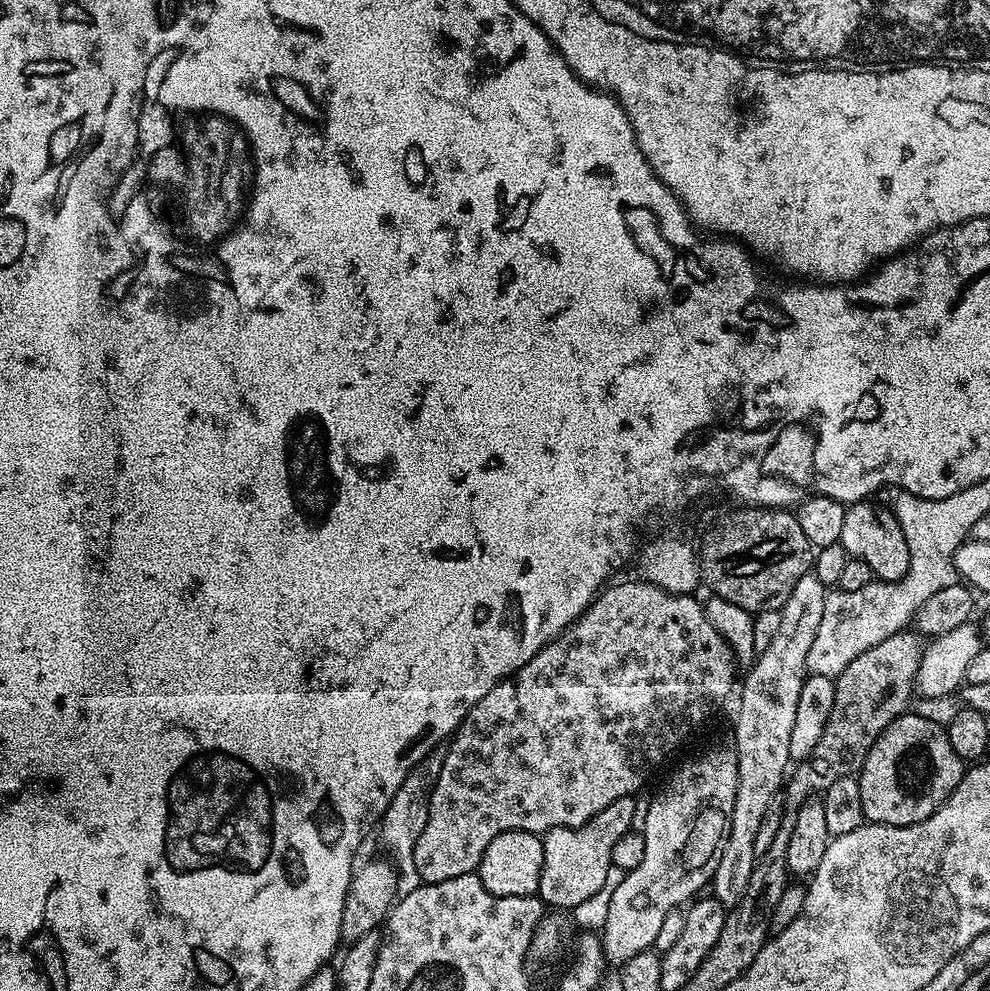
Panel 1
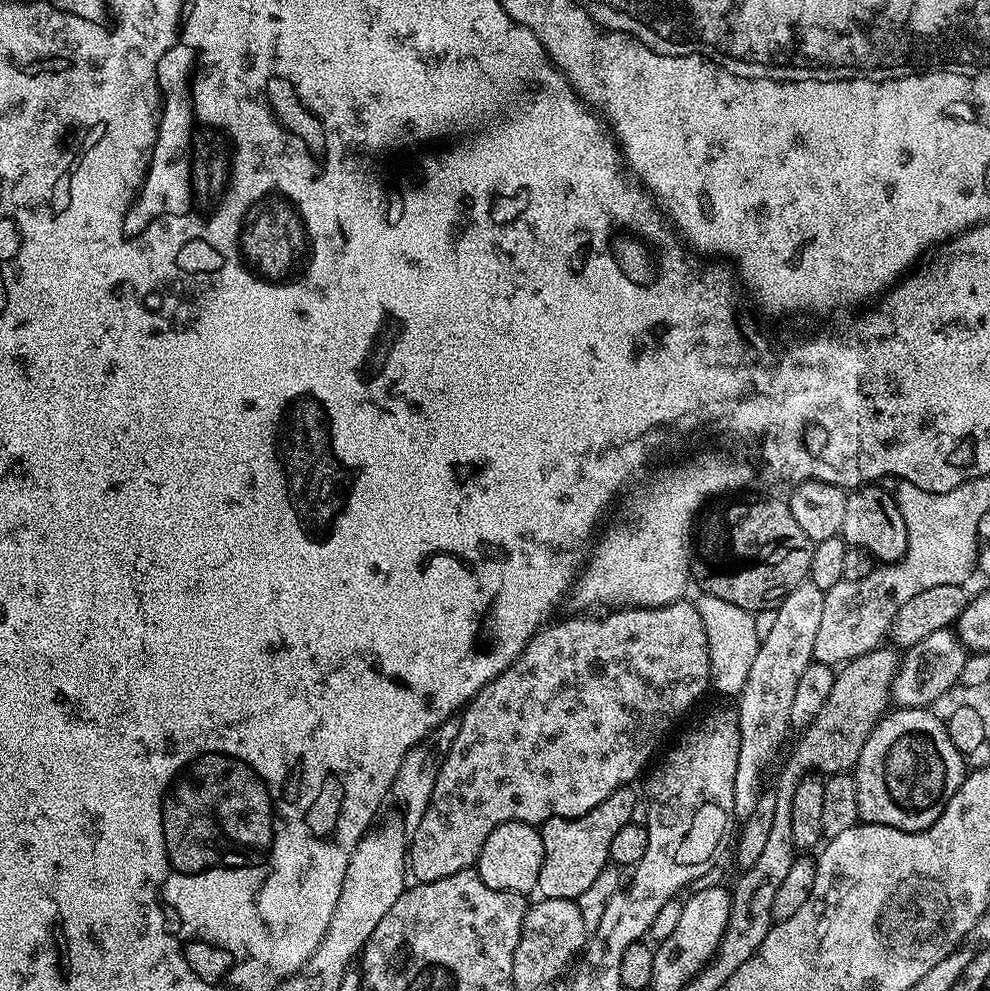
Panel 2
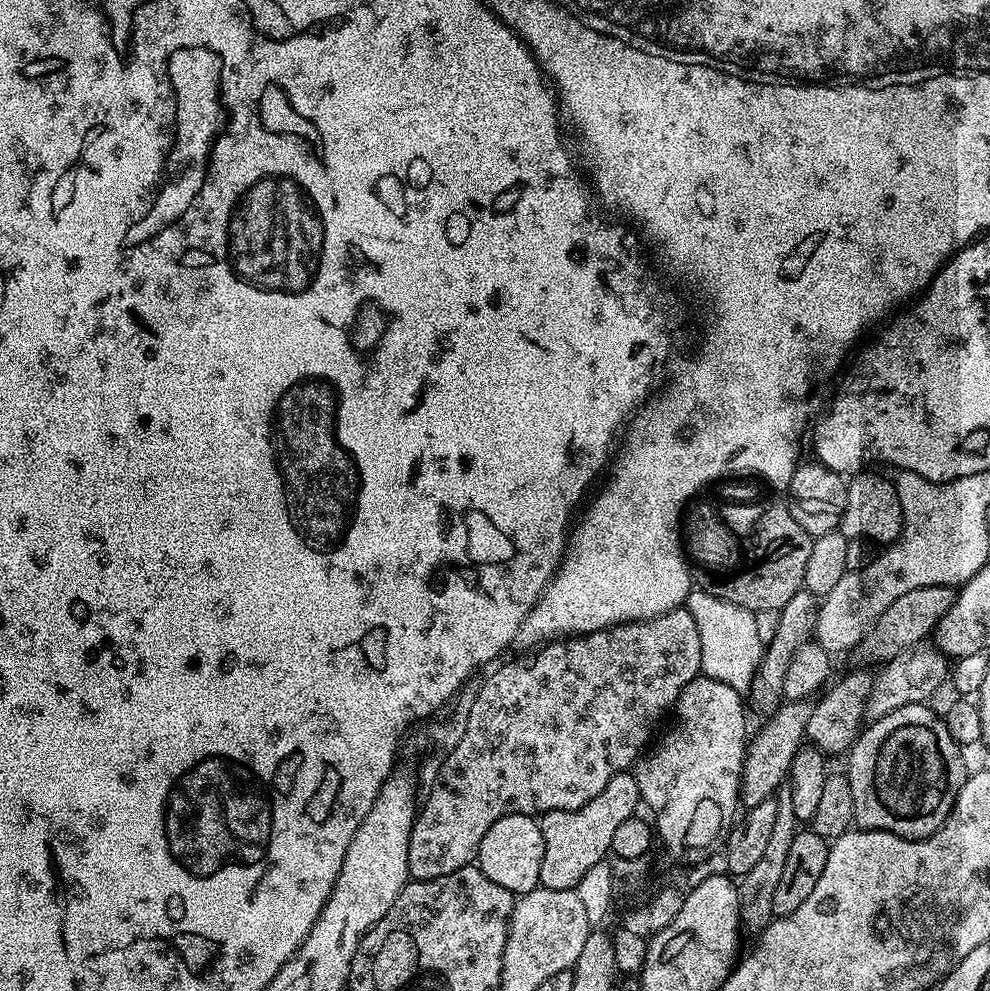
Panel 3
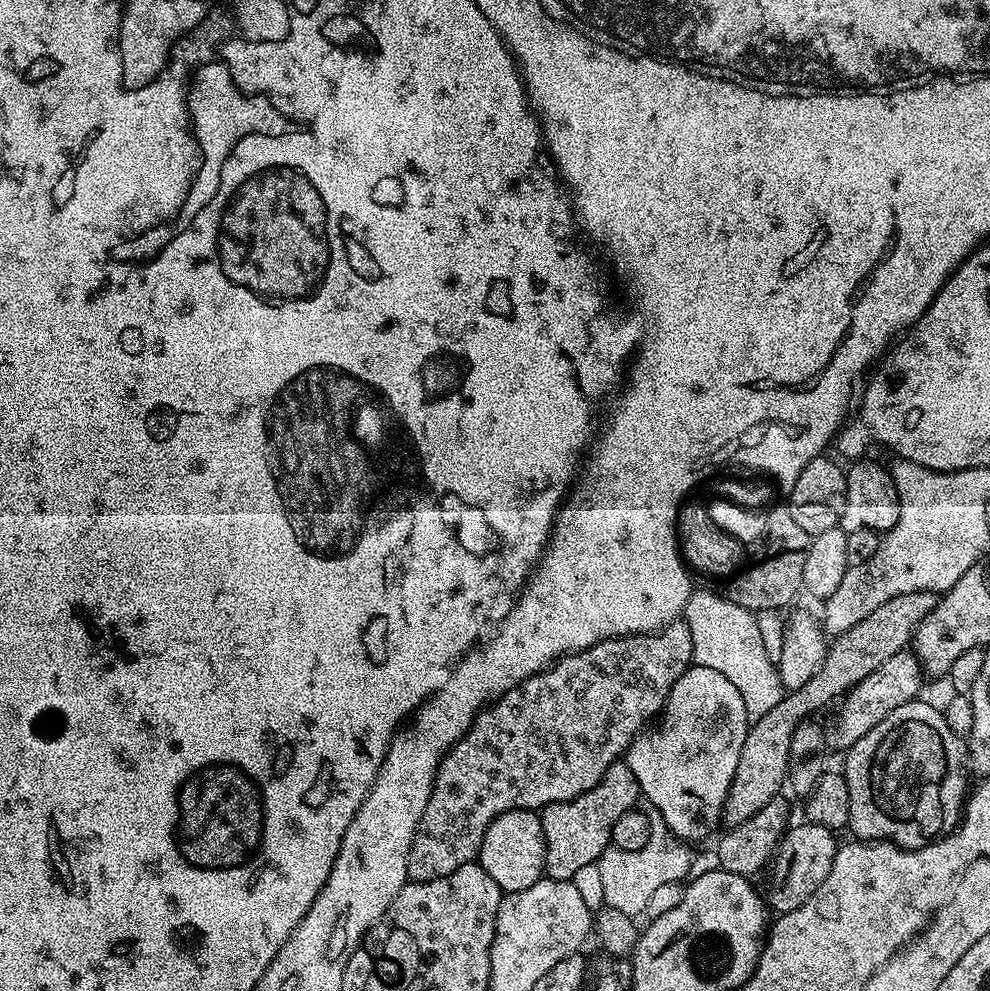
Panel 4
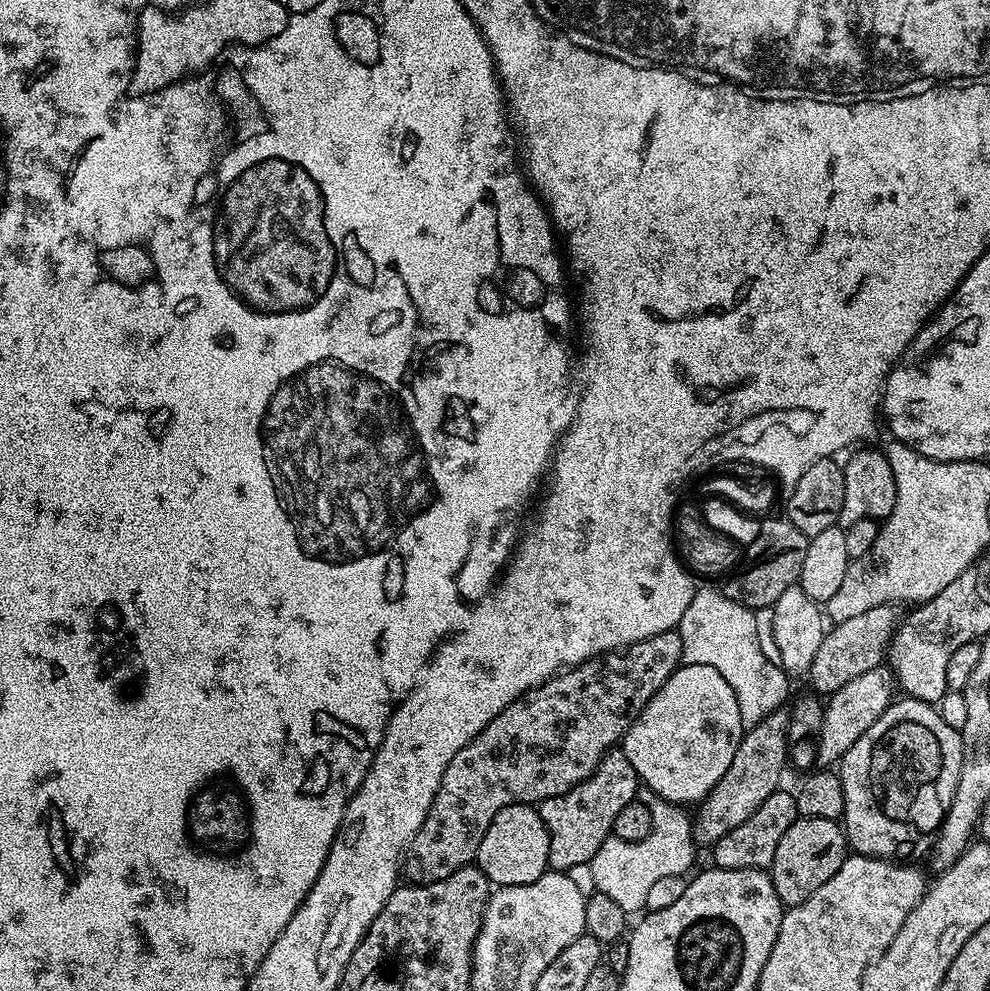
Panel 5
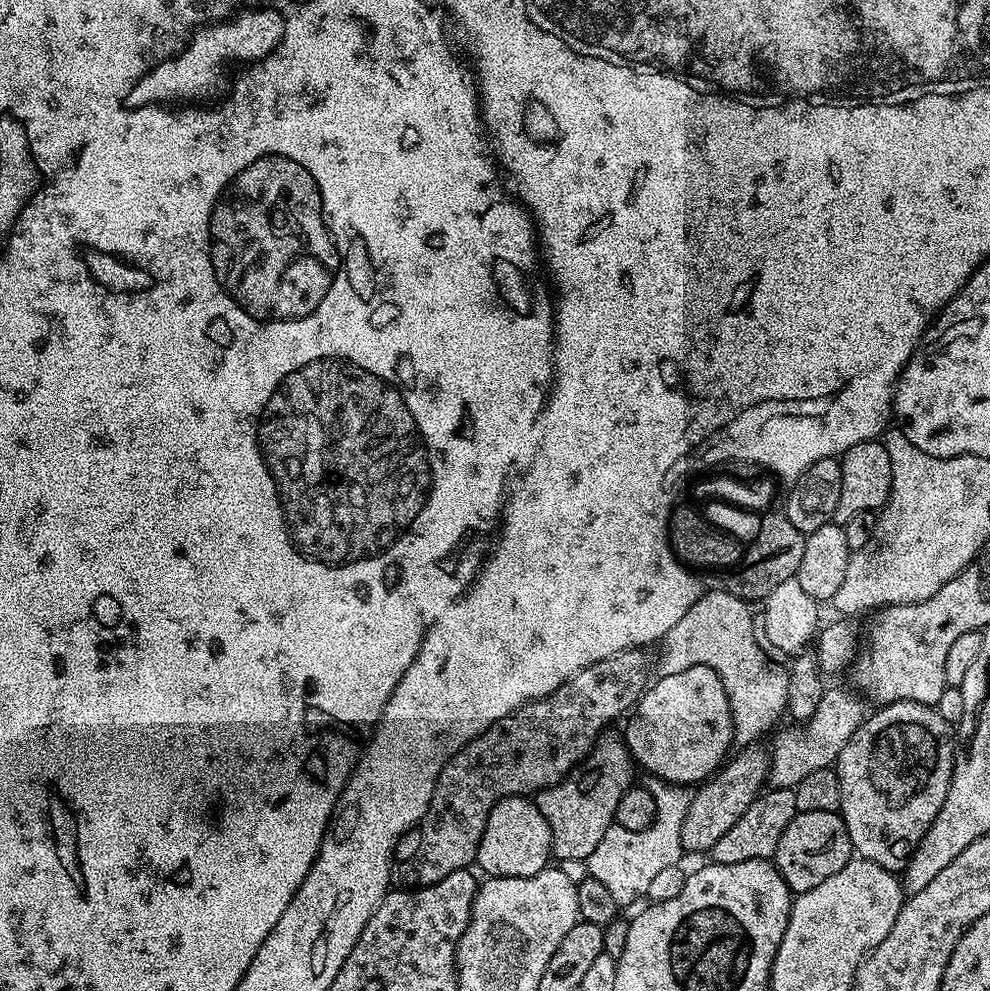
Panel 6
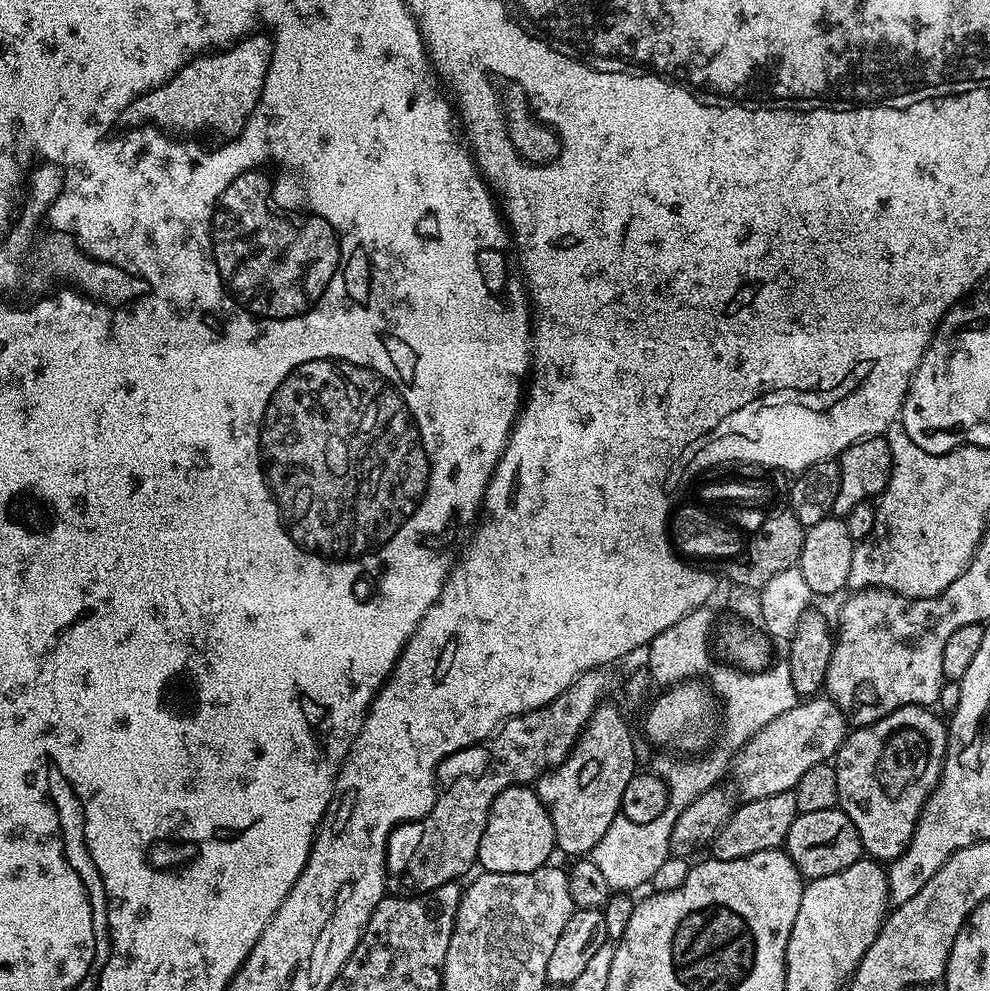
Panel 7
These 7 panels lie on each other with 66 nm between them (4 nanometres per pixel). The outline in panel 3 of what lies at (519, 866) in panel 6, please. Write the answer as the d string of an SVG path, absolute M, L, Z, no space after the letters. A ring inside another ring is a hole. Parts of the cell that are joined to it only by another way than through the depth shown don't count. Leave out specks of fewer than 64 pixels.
M505 814L486 830L476 855L478 866L490 882L498 882L513 894L532 892L540 882L540 867L542 866L542 830L537 817L526 814Z

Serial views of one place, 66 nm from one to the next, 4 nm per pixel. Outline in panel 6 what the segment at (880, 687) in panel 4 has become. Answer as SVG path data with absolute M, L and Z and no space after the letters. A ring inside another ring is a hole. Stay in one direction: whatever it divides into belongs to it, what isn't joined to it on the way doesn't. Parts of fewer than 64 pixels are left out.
M825 687L822 702L818 702L818 710L814 710L812 717L803 726L792 726L796 728L775 733L776 741L770 744L771 787L795 789L796 784L806 778L806 774L814 774L814 770L835 765L838 754L842 754L842 746L850 742L866 719L863 702L855 696L855 691L852 692Z

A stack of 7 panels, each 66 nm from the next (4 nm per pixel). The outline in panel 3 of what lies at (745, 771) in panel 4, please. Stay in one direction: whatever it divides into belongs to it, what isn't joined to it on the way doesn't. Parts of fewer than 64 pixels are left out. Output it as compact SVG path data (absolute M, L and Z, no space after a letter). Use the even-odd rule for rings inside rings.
M939 584L918 586L918 590L910 590L910 594L902 594L898 602L890 602L888 609L865 632L863 640L854 649L855 655L879 665L881 662L893 660L898 654L902 654L902 650L910 650L915 644L925 643L935 633L946 610L950 610L950 606L955 602L956 593L955 587ZM794 700L781 703L775 712L767 717L764 729L755 733L744 756L744 772L740 776L740 798L745 809L766 802L766 798L775 796L788 779L788 771L794 762L794 754L806 740L806 722L810 722L812 704L808 700Z

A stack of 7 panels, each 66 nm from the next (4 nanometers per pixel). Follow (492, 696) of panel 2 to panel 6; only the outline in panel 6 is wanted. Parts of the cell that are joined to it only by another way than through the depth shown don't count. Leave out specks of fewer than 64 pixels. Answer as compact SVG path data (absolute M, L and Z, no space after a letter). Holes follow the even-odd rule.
M644 650L619 652L616 656L602 658L602 662L594 662L594 666L574 674L546 698L523 704L506 718L494 722L494 726L487 728L457 756L452 757L440 771L428 815L396 841L394 872L398 880L404 883L401 885L409 889L425 888L434 882L442 882L442 878L446 878L446 874L454 874L454 870L468 868L475 861L476 851L482 842L486 818L502 797L531 797L541 788L554 786L573 768L578 767L605 735L604 727L614 723L620 715L623 717L644 695L644 690L650 683L646 653Z

